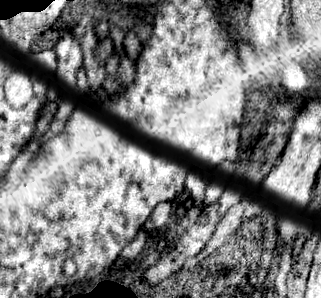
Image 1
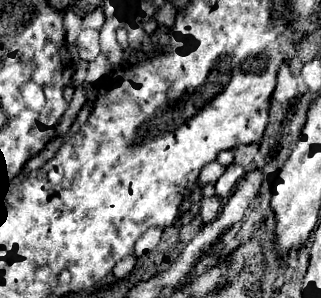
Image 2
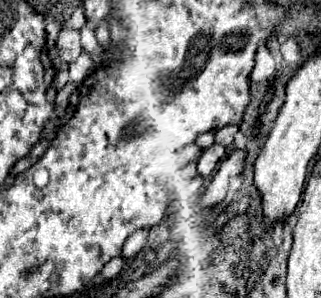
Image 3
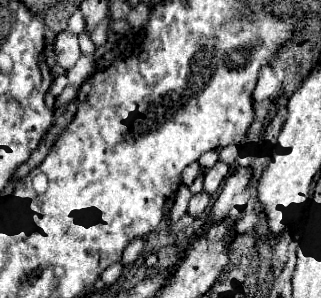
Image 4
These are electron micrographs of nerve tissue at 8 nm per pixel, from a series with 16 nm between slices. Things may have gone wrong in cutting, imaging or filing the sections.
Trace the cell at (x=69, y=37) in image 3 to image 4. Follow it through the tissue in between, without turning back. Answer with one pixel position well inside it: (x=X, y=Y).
(x=68, y=51)

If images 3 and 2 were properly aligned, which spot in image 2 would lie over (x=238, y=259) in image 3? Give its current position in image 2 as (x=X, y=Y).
(x=252, y=279)

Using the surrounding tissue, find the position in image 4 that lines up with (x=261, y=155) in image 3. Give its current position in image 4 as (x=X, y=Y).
(x=264, y=173)

